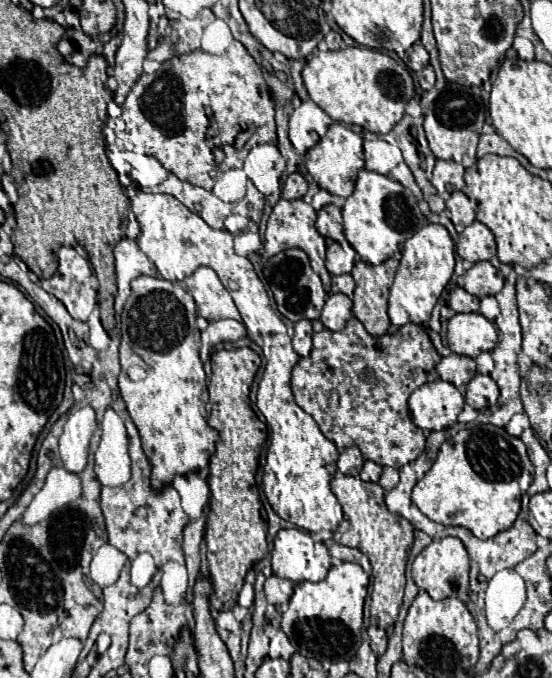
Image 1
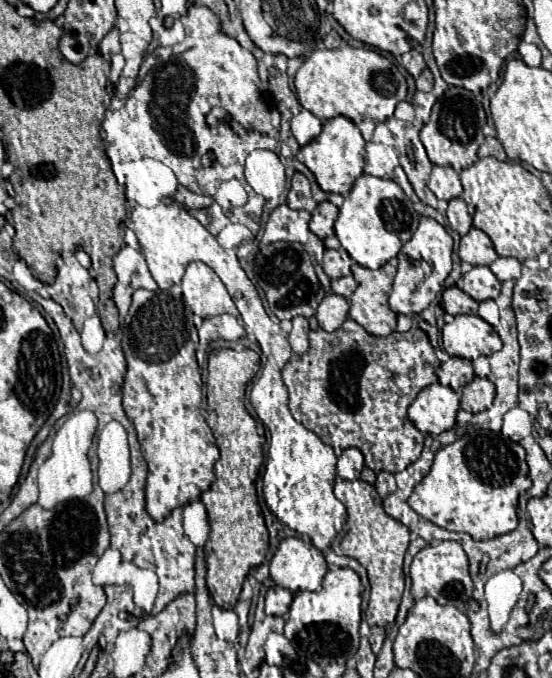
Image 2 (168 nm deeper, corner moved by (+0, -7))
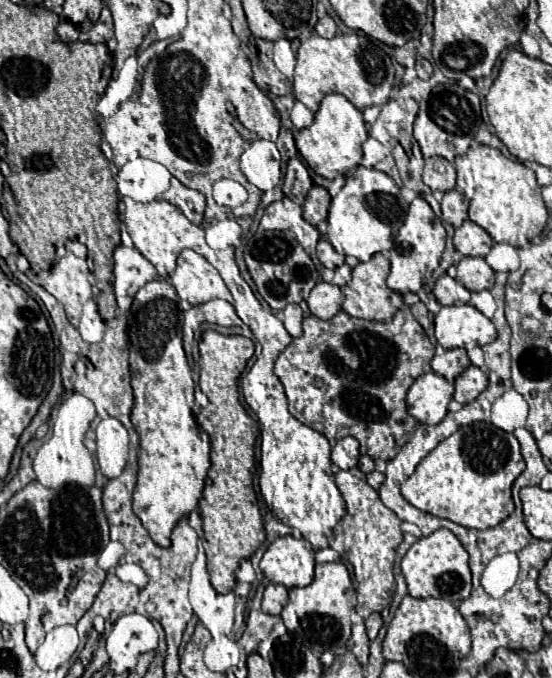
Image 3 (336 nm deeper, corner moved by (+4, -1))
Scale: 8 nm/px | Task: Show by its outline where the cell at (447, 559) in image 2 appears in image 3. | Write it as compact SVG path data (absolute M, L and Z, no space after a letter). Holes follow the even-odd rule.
M438 529L428 537L418 539L402 559L402 575L412 597L444 597L456 607L470 595L470 567L468 553L450 529Z

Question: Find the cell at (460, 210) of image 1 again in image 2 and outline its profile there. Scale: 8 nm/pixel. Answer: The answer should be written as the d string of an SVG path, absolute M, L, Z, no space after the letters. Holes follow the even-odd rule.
M452 199L450 205L448 205L448 221L450 221L450 227L454 231L458 231L460 235L466 235L472 227L472 215L468 213L468 207L464 203L464 199Z

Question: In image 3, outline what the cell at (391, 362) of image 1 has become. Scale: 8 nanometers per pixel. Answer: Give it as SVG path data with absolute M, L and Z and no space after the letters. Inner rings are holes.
M402 307L390 321L356 319L344 311L338 311L328 321L310 315L304 319L302 329L302 337L292 339L280 353L274 369L286 389L290 413L300 423L322 433L330 443L352 435L360 441L362 455L370 455L374 461L390 461L416 427L416 421L408 421L406 393L416 377L430 371L430 361L434 357L434 345L410 313L410 307Z

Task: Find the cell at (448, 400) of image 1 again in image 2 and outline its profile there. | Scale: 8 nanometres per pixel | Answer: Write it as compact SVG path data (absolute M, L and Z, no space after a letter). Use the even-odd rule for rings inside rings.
M440 383L424 387L408 407L408 417L422 433L444 433L456 425L460 395Z

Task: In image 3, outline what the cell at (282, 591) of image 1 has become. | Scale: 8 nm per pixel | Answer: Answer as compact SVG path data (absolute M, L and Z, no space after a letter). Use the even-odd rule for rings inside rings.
M268 585L262 599L262 611L268 615L280 615L284 603L288 603L288 589L284 585Z

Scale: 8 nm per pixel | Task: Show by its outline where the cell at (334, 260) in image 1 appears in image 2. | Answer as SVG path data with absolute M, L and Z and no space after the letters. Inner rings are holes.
M326 249L322 269L330 279L340 279L342 277L342 257L340 257L340 253L332 251L332 249Z

